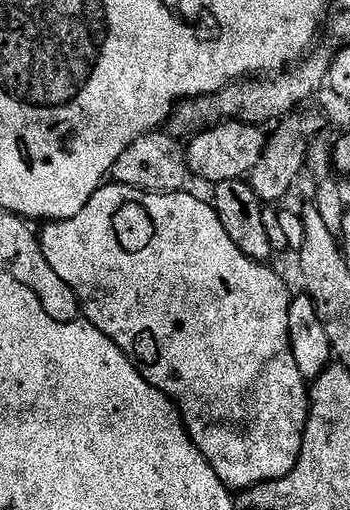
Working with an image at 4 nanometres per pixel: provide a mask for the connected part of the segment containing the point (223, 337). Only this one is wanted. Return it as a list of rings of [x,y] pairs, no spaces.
[[[107,182],[96,190],[96,194],[92,194],[92,198],[88,198],[88,206],[84,206],[84,210],[80,210],[80,214],[76,214],[67,220],[55,220],[47,223],[43,228],[46,229],[41,229],[40,239],[42,241],[42,249],[44,250],[44,258],[48,258],[48,266],[52,266],[52,270],[56,270],[56,275],[76,294],[81,315],[89,324],[96,326],[96,330],[100,330],[108,339],[112,342],[116,342],[118,349],[134,363],[139,374],[144,377],[153,388],[164,393],[165,396],[172,401],[175,408],[182,413],[182,423],[186,426],[186,432],[194,439],[195,446],[202,451],[204,458],[208,458],[208,462],[212,466],[212,470],[216,470],[220,482],[224,482],[227,488],[231,490],[245,490],[254,488],[257,484],[284,478],[294,469],[302,453],[302,436],[306,433],[306,421],[310,418],[311,403],[308,381],[302,377],[299,368],[296,367],[296,358],[292,358],[292,346],[288,338],[288,310],[290,309],[292,292],[286,289],[285,282],[269,268],[271,266],[269,263],[259,262],[239,253],[236,242],[232,242],[232,238],[228,238],[228,230],[224,230],[224,226],[220,226],[220,218],[214,213],[213,203],[206,201],[205,204],[200,197],[193,196],[190,190],[180,192],[137,192],[132,186]]]

